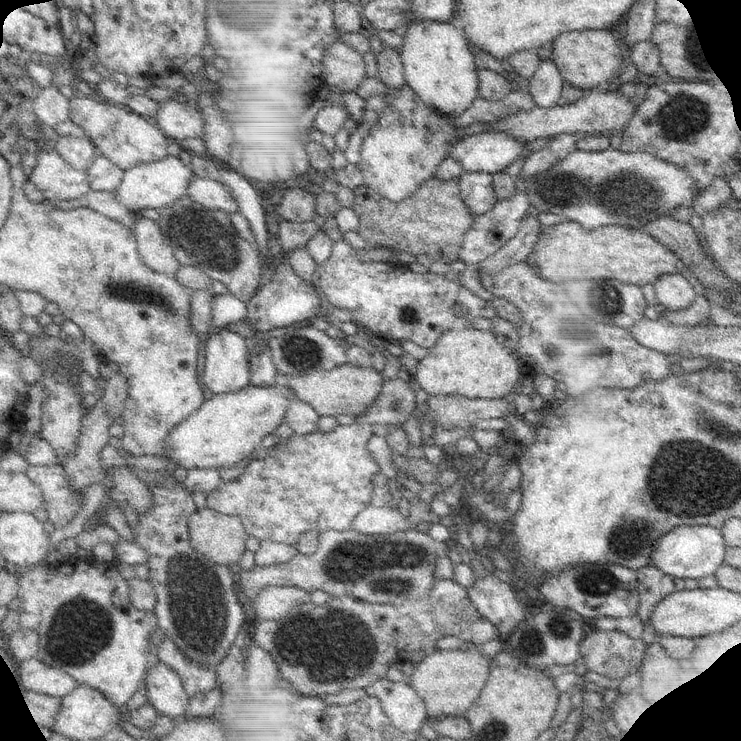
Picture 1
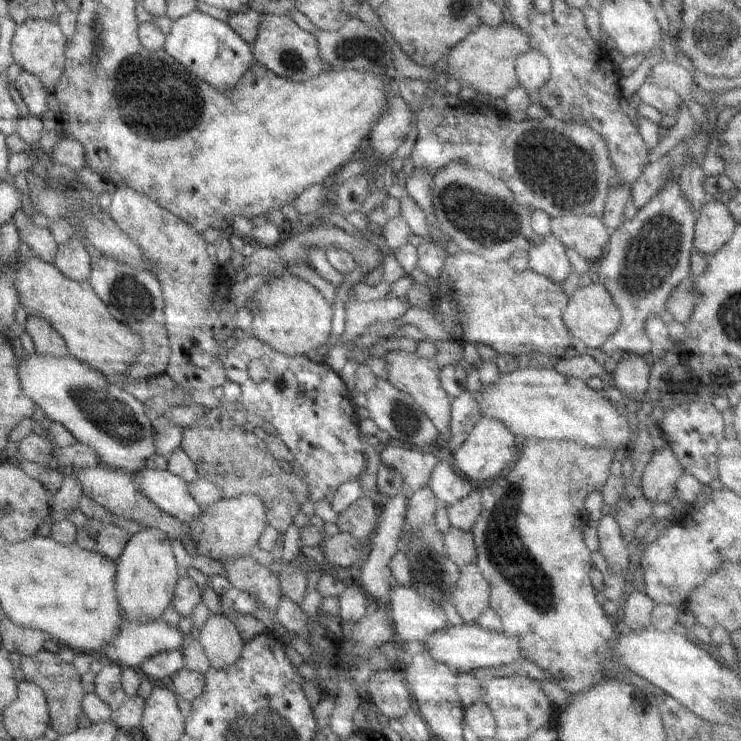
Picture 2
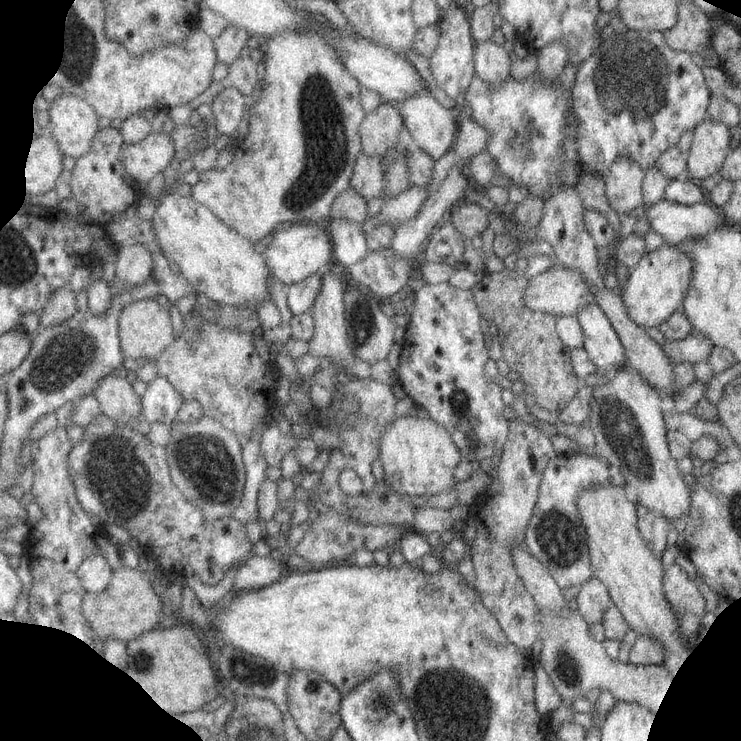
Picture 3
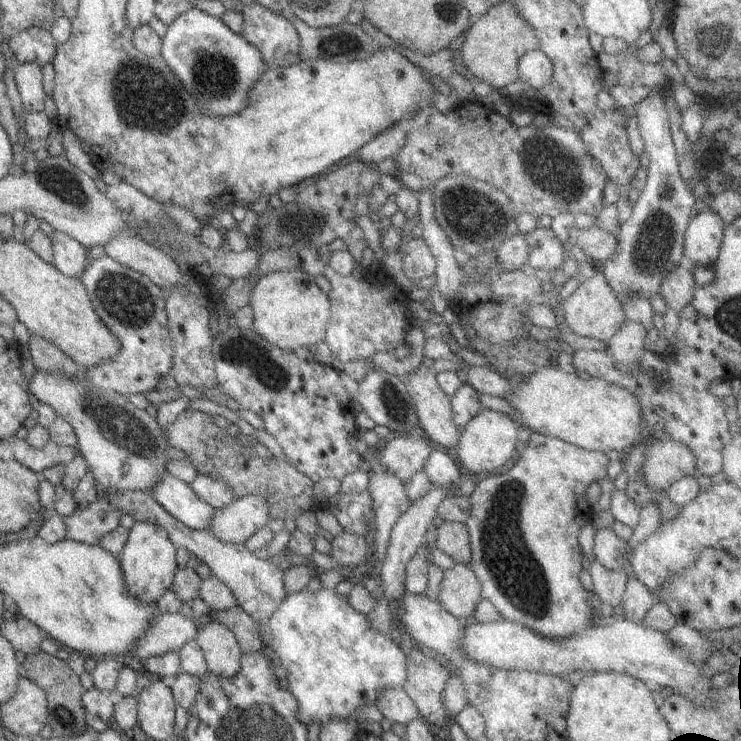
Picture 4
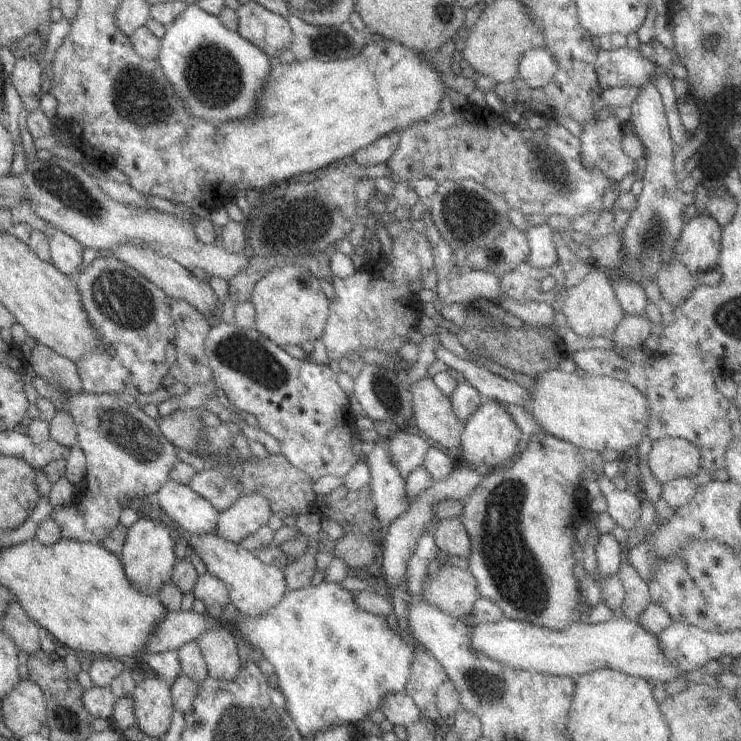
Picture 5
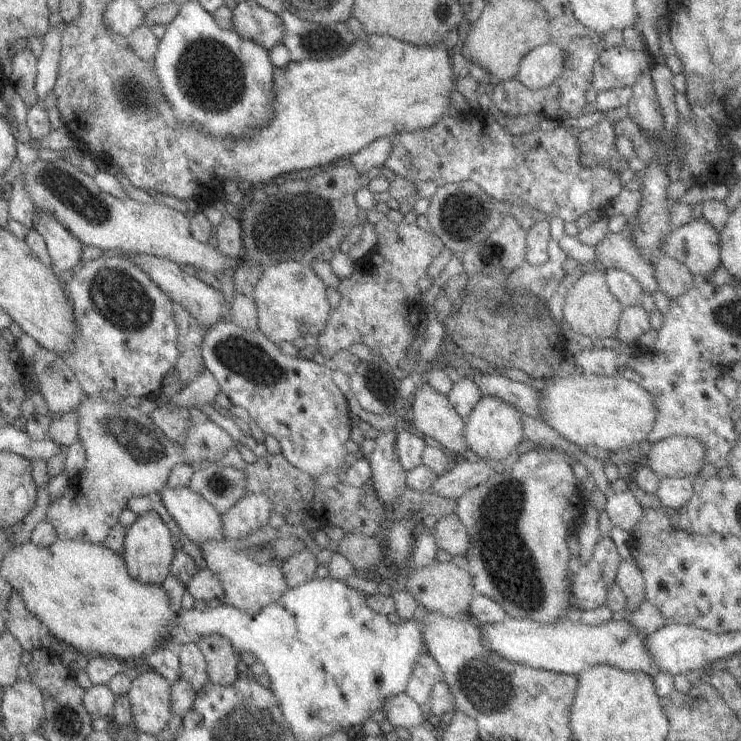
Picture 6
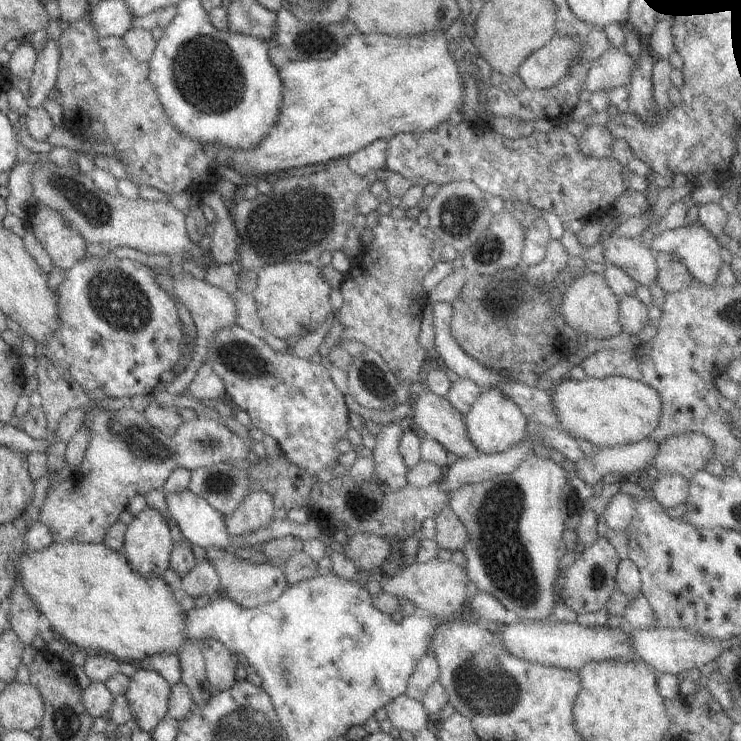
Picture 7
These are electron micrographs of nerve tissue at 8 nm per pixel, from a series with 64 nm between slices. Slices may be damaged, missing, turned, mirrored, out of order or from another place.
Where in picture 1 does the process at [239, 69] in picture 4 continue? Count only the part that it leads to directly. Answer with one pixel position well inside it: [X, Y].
[690, 551]

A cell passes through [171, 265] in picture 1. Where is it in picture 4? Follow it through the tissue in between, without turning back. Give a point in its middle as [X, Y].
[461, 594]

